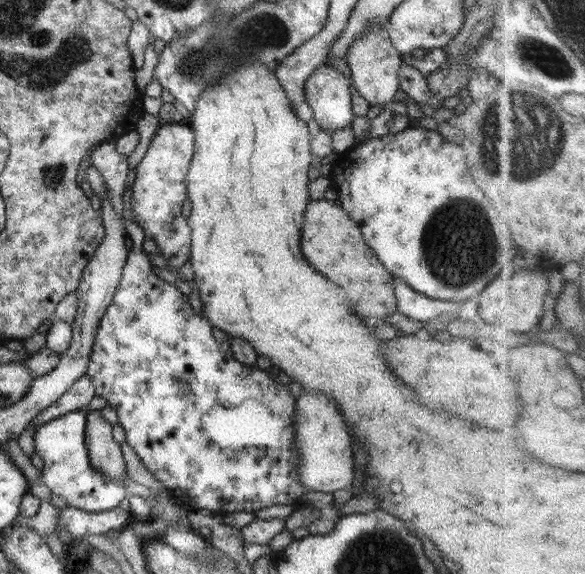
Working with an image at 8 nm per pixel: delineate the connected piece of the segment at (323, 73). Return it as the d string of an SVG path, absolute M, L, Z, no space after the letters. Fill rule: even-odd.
M323 65L318 66L305 82L305 102L312 108L314 119L326 136L355 125L349 88L352 81L349 79L331 65Z

